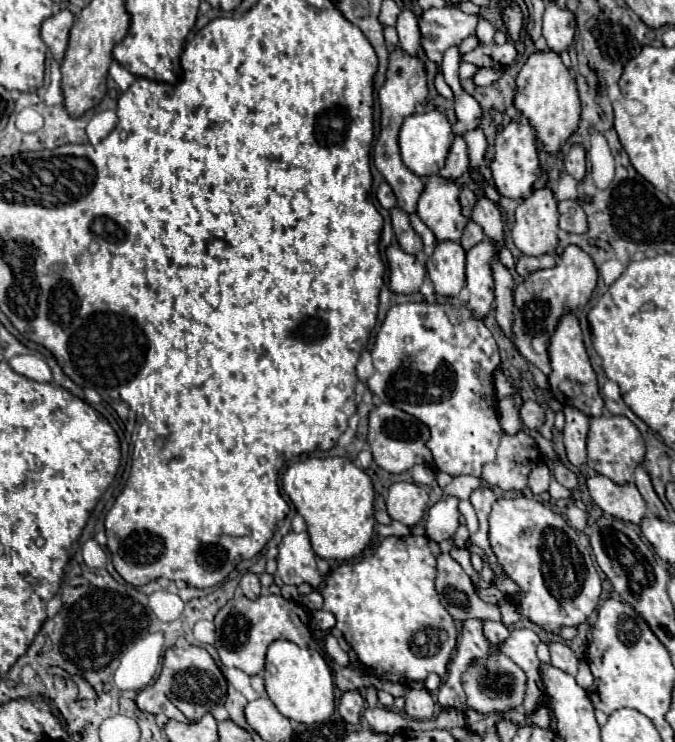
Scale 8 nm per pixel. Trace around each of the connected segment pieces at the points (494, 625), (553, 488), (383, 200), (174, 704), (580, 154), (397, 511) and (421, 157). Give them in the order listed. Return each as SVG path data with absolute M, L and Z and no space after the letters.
M484 622L484 634L488 636L488 640L502 642L508 636L508 628L502 622Z
M552 473L548 492L555 500L568 499L571 496L571 492L567 489L564 489L563 486L555 480Z
M382 182L380 184L380 188L378 188L378 202L382 204L382 208L386 208L386 210L392 210L394 206L396 206L396 198L394 198L394 194L392 194L392 188L386 184L386 182Z
M174 646L168 648L162 662L160 678L138 692L136 704L142 712L150 714L166 714L174 720L186 720L186 722L198 722L206 712L212 712L216 706L222 706L226 702L226 678L222 676L220 668L212 660L212 656L200 648L200 646Z
M572 146L572 150L566 156L566 172L576 178L578 182L586 176L586 150L582 146Z
M396 482L388 490L386 508L390 518L410 528L422 522L426 504L428 504L426 490L414 482Z
M438 110L408 116L400 128L400 152L402 162L420 178L428 178L438 174L444 168L444 160L448 156L452 144L452 128L446 116Z

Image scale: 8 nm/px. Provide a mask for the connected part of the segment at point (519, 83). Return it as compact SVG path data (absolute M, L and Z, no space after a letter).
M534 52L516 78L516 110L530 122L536 132L536 140L546 154L558 154L566 140L576 132L580 122L580 100L572 74L564 68L562 60L554 52Z

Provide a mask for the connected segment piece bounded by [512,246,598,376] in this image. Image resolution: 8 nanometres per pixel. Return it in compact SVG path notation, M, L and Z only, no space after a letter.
M568 246L564 254L560 256L556 268L550 270L538 270L524 278L522 284L514 290L514 346L518 352L530 362L532 366L540 368L546 376L550 374L550 356L548 356L548 344L556 330L558 320L574 310L580 310L586 306L586 302L592 296L592 290L596 288L598 270L592 262L592 258L580 250L578 246Z

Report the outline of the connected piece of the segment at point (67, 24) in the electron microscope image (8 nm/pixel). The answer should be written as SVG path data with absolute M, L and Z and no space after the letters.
M60 10L58 14L50 16L44 24L42 24L42 40L48 46L50 54L54 60L62 62L66 46L68 46L68 32L74 24L74 16L70 10Z

